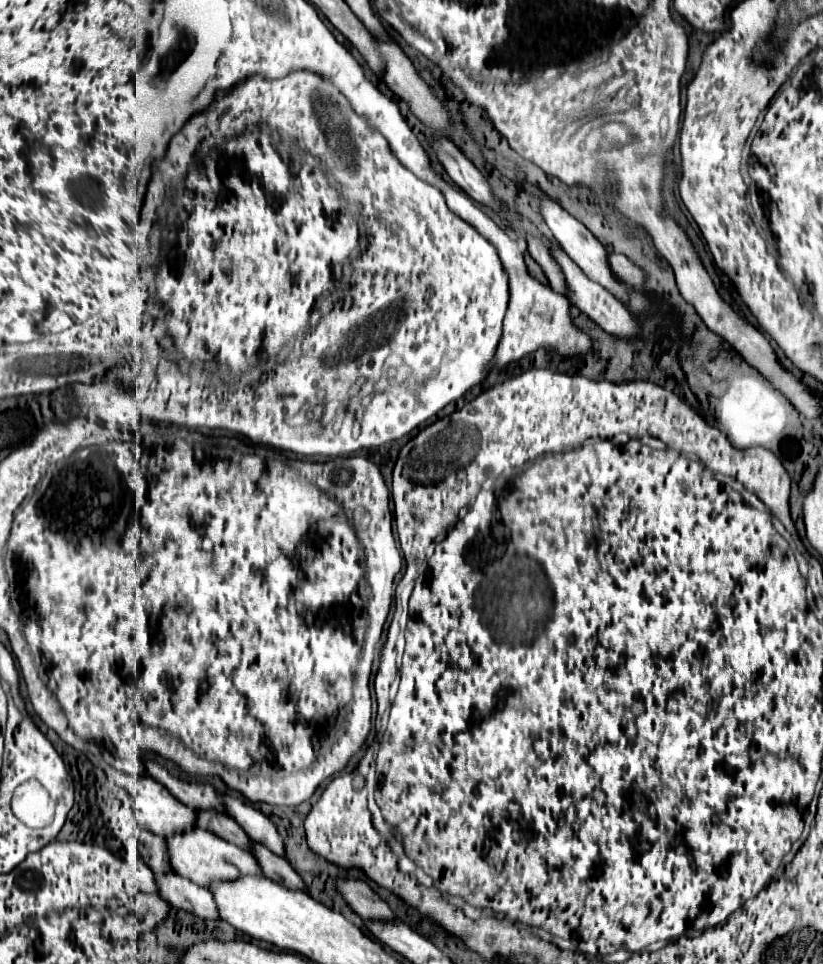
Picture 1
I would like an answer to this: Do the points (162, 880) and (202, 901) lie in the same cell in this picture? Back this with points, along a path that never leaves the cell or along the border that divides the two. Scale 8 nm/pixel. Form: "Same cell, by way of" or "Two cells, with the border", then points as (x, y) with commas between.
Same cell, by way of (181, 888)

